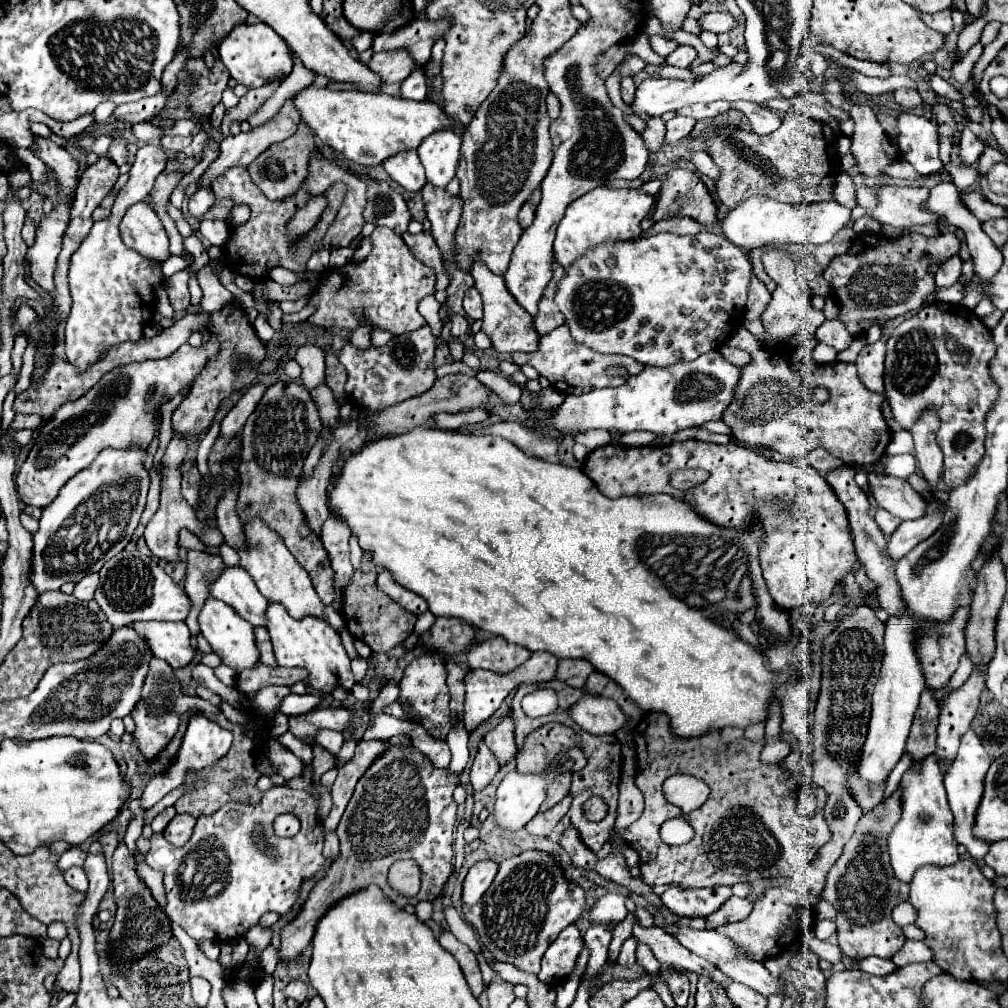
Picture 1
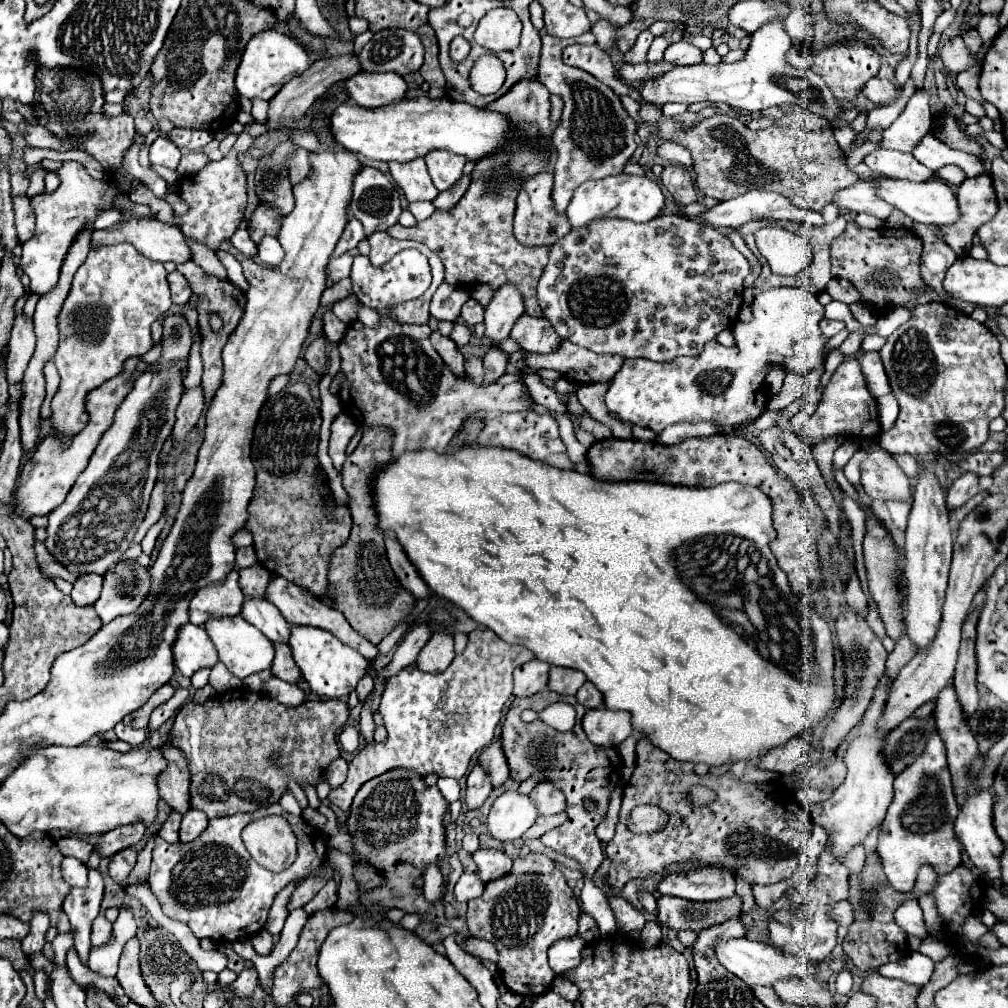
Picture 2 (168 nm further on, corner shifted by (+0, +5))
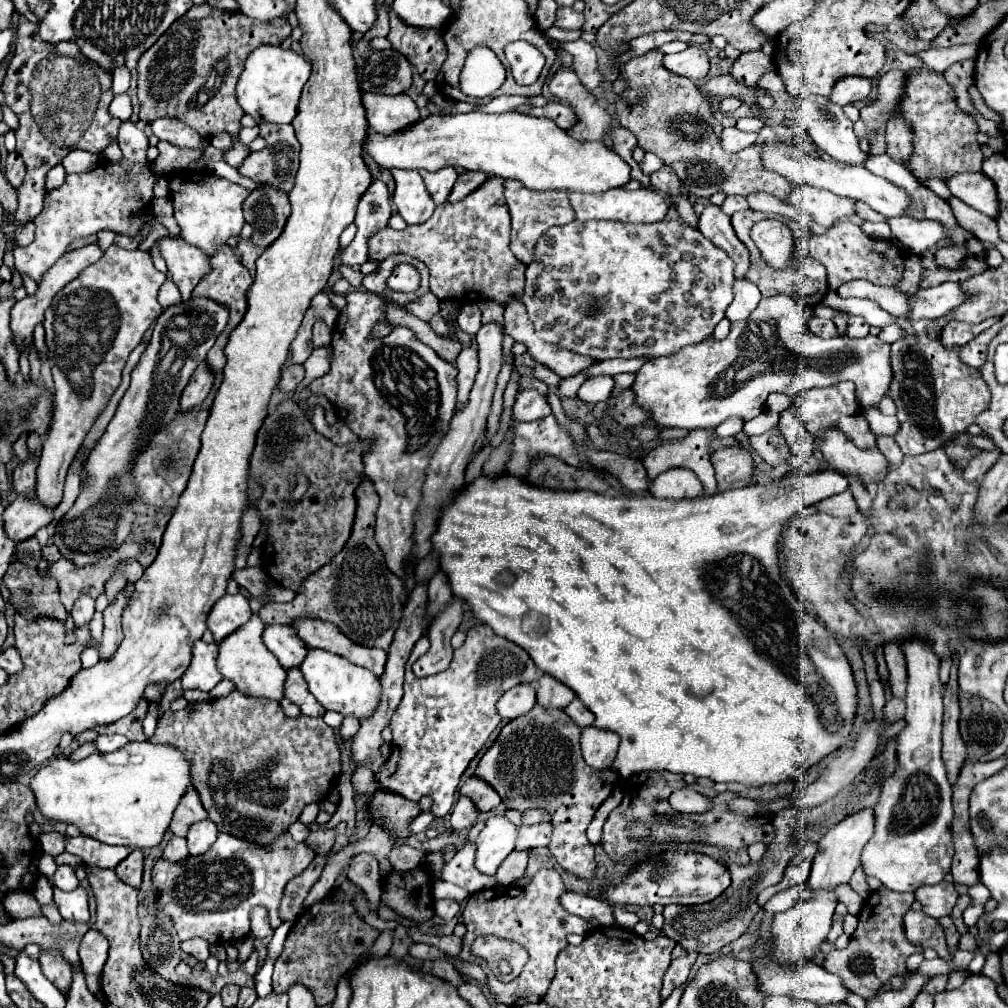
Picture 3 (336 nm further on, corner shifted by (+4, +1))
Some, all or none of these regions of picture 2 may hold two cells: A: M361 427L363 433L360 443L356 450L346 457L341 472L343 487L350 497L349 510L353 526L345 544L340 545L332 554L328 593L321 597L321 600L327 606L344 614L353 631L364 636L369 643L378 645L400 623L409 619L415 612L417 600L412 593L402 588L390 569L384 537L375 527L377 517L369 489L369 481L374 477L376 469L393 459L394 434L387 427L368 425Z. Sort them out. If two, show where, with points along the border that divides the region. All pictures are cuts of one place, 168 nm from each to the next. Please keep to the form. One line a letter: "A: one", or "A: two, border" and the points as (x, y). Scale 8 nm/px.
A: one

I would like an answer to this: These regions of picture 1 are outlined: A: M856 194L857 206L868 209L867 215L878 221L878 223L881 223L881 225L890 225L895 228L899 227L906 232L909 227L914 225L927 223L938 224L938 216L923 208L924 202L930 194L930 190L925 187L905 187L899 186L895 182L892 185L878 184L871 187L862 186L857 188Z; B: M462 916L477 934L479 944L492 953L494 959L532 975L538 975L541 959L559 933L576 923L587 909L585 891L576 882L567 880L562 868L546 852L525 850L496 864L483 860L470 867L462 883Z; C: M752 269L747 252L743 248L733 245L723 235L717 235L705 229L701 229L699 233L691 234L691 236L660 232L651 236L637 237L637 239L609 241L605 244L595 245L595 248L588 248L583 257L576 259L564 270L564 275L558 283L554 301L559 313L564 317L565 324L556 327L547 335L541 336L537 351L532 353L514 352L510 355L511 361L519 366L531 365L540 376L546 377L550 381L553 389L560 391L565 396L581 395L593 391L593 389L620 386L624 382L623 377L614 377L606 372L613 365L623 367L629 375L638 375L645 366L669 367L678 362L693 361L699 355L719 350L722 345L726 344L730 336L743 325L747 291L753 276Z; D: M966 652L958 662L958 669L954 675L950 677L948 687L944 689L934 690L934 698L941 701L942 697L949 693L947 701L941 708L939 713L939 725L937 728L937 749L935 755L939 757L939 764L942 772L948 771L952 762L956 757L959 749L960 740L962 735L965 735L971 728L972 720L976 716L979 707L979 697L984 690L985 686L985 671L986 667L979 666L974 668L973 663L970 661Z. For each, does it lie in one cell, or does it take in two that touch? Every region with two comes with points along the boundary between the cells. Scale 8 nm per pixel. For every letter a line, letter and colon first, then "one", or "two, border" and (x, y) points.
A: two, border (883, 186), (880, 186), (875, 191), (876, 204), (868, 209)
B: two, border (498, 864), (495, 875), (487, 890), (474, 904), (463, 904)
C: two, border (564, 324), (574, 340), (588, 346), (595, 352), (627, 355), (644, 366)
D: two, border (974, 668), (969, 677), (949, 694)

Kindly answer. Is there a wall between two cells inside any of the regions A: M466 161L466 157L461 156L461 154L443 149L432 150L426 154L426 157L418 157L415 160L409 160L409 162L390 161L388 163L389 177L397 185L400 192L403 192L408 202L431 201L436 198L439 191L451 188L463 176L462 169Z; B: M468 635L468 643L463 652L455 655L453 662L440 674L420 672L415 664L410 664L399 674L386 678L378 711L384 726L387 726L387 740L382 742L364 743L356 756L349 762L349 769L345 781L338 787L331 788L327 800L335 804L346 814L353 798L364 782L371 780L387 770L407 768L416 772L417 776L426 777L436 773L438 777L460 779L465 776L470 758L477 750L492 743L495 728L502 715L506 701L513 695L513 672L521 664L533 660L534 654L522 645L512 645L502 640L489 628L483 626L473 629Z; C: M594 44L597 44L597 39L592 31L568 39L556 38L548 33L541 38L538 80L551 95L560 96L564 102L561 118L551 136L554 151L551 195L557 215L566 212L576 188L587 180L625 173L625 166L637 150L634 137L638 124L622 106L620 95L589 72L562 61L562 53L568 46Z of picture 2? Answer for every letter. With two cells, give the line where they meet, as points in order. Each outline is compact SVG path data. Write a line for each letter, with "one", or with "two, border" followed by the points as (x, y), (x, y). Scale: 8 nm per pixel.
A: two, border (423, 157), (427, 174), (431, 182), (439, 190)
B: one
C: one

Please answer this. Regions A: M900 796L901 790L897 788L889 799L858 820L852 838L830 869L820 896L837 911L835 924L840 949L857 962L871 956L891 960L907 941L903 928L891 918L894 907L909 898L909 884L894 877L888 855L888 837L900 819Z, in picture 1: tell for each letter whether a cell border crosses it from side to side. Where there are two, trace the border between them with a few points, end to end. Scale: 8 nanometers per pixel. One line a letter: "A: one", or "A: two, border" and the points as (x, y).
A: one

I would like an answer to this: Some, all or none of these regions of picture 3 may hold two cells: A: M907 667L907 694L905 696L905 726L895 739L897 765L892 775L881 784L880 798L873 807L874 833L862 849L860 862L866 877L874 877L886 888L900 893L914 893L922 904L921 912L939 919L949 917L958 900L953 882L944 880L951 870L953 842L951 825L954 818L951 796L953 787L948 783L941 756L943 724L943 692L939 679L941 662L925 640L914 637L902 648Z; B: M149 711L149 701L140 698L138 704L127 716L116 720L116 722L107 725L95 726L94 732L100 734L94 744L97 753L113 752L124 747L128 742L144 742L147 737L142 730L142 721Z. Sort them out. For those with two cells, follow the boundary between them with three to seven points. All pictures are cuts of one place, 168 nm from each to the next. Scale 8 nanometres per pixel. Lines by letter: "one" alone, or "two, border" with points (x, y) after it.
A: two, border (943, 879), (937, 883), (921, 886), (912, 892)
B: two, border (100, 735), (120, 733), (129, 740)

